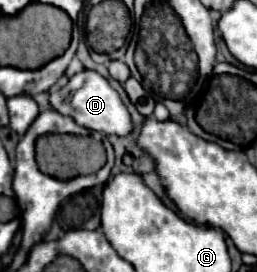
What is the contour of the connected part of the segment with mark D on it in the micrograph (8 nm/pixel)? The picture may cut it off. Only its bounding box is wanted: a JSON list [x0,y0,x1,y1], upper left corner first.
[49,70,131,136]

